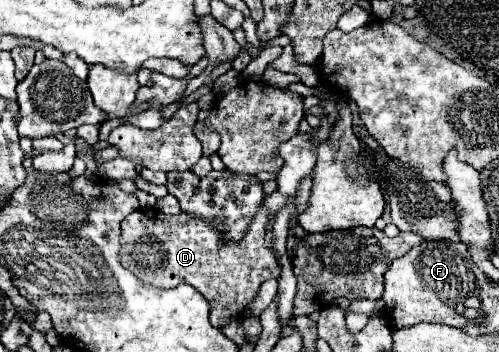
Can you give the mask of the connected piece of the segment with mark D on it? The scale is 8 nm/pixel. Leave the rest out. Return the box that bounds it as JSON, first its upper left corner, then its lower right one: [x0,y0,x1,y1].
[122,200,280,328]

